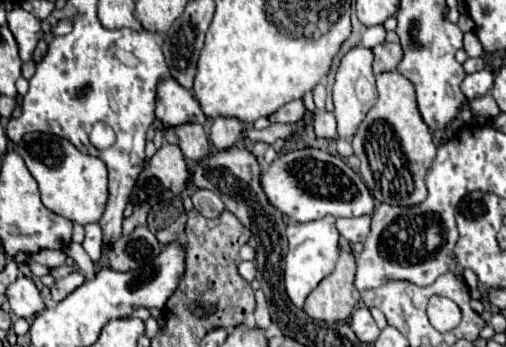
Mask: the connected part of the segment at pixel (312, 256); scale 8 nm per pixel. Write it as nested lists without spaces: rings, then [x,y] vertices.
[[[325,217],[309,223],[289,223],[287,239],[289,239],[289,253],[285,257],[285,289],[291,303],[303,307],[307,295],[335,267],[339,255],[339,235],[335,229],[335,217]]]

